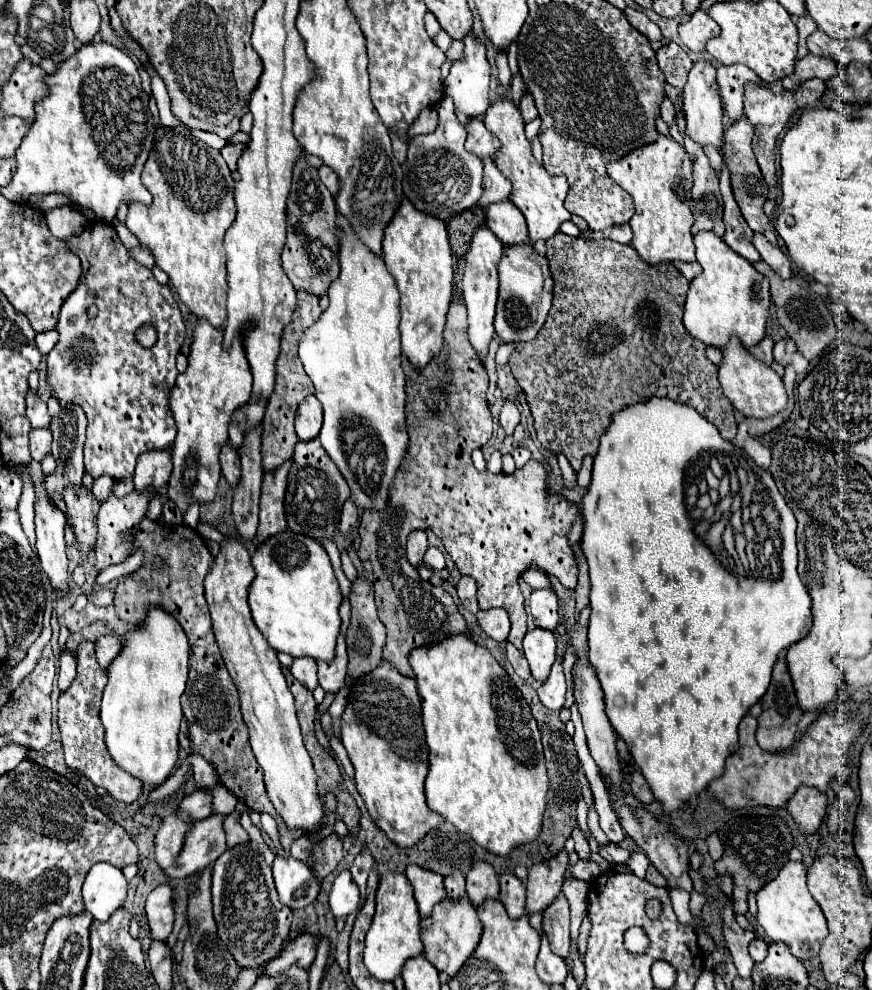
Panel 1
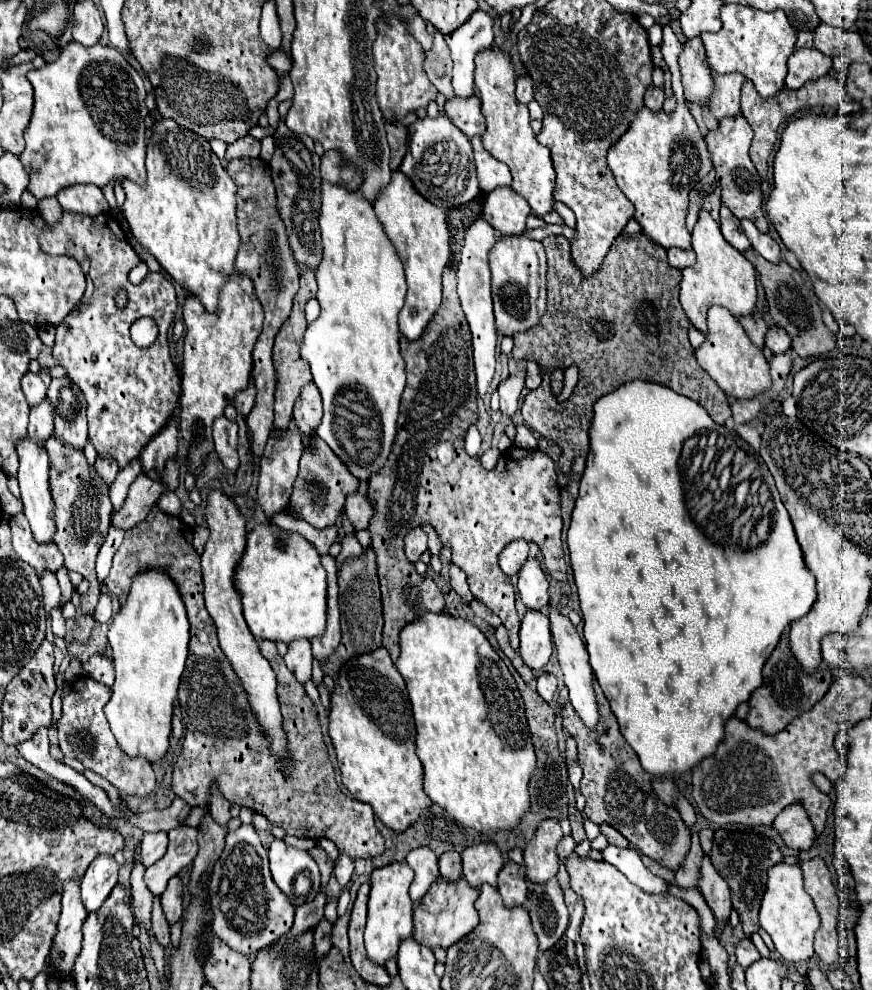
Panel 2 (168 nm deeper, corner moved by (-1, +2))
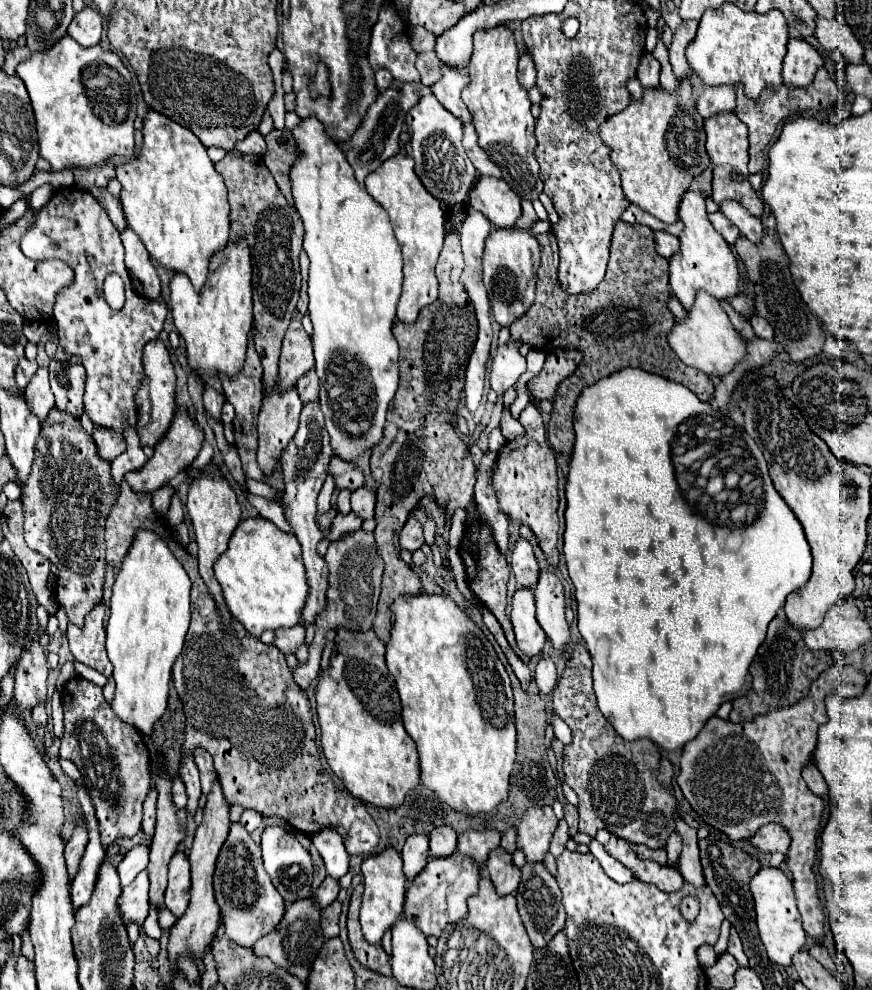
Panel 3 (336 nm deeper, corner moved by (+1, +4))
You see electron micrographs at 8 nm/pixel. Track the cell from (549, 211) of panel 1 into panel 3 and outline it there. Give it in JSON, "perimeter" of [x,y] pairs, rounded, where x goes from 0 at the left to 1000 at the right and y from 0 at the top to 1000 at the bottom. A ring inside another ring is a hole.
{"perimeter":[[[578,24],[564,30],[546,30],[544,53],[537,65],[539,85],[530,93],[530,101],[541,115],[550,149],[576,172],[576,180],[587,186],[596,200],[615,202],[622,196],[622,182],[617,180],[617,164],[612,160],[615,137],[608,99],[592,79],[595,58],[589,34]]]}

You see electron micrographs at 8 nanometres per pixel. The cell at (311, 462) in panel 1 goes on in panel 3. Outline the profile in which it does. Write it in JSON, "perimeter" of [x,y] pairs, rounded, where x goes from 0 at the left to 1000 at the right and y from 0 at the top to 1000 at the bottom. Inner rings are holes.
{"perimeter":[[[388,461],[381,463],[376,477],[385,483],[385,491],[399,493],[399,495],[408,495],[413,491],[417,491],[417,477],[408,471],[408,469],[394,469],[394,465],[390,465]]]}

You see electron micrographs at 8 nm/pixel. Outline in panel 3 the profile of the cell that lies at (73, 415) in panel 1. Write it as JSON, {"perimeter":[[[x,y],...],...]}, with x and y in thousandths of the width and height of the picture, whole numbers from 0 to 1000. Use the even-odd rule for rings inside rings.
{"perimeter":[[[60,364],[57,366],[57,390],[64,402],[64,412],[80,416],[85,422],[94,420],[96,408],[96,370],[78,368],[78,364]]]}

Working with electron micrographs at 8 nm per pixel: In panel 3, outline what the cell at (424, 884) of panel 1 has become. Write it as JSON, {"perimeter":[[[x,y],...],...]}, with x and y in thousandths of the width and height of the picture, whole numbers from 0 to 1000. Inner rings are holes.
{"perimeter":[[[489,842],[468,844],[459,865],[463,869],[463,883],[466,883],[468,889],[472,889],[489,875],[489,869],[491,869],[491,844]]]}

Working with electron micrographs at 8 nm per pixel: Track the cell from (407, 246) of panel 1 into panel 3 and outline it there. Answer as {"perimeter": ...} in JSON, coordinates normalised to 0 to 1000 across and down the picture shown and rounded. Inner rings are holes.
{"perimeter":[[[454,156],[452,160],[443,162],[436,170],[431,170],[431,174],[424,174],[420,178],[420,192],[445,214],[454,242],[461,246],[463,287],[461,287],[454,319],[461,325],[472,327],[479,321],[479,315],[502,301],[502,283],[498,279],[498,269],[509,242],[511,222],[509,222],[507,208],[482,186],[482,180],[475,174],[472,160],[468,160],[466,156]]]}

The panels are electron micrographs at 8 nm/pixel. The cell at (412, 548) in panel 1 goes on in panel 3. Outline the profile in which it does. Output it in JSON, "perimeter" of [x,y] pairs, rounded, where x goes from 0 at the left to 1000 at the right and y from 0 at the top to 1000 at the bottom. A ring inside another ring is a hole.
{"perimeter":[[[470,521],[470,523],[466,525],[461,537],[459,537],[459,552],[461,552],[463,556],[475,558],[475,556],[479,556],[484,549],[486,549],[484,529],[482,529],[475,521]]]}

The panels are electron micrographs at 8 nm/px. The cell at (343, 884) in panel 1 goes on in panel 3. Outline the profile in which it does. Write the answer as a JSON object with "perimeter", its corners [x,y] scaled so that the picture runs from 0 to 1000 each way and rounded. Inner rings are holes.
{"perimeter":[[[367,838],[365,842],[358,844],[358,853],[365,857],[372,869],[374,881],[381,887],[390,889],[399,881],[399,871],[401,871],[401,865],[392,853],[392,846],[381,838]]]}

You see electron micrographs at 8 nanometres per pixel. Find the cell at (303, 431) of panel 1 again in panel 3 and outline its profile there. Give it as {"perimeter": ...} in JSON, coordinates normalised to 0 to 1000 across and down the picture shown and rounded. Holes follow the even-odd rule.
{"perimeter":[[[356,374],[349,380],[344,380],[344,384],[339,386],[339,392],[342,392],[342,398],[344,398],[349,408],[365,404],[365,380],[362,380],[362,376]]]}

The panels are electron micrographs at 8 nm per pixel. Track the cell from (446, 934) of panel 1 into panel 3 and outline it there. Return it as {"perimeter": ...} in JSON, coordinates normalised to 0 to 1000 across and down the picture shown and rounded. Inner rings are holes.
{"perimeter":[[[521,861],[521,865],[509,867],[491,867],[491,873],[466,897],[466,911],[463,911],[463,925],[472,933],[477,933],[489,945],[505,945],[514,933],[530,929],[537,921],[534,907],[548,901],[550,889],[550,875],[537,867]]]}

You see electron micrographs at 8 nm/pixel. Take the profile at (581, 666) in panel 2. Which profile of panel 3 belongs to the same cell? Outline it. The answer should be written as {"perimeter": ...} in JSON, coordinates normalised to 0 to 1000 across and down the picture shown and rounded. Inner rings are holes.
{"perimeter":[[[619,576],[617,590],[612,592],[615,624],[626,642],[640,659],[644,659],[654,646],[651,628],[647,624],[647,596],[644,588],[631,576]]]}

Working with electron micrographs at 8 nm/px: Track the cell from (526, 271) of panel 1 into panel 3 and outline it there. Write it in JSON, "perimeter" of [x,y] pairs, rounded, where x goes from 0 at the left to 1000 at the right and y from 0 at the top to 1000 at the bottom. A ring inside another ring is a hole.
{"perimeter":[[[569,230],[562,234],[555,251],[555,287],[560,293],[564,317],[573,329],[585,329],[592,321],[603,317],[599,301],[603,297],[606,283],[612,281],[610,257],[608,253],[619,253],[615,240],[606,232],[596,230]]]}

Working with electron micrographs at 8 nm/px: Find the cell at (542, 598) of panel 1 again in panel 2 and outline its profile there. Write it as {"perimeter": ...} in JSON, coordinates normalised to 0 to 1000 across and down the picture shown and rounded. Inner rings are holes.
{"perimeter":[[[606,564],[594,580],[594,598],[606,616],[624,618],[631,608],[628,586],[615,566]]]}

